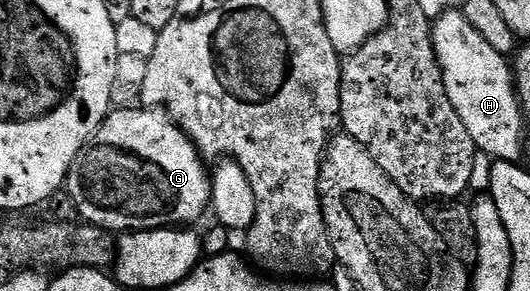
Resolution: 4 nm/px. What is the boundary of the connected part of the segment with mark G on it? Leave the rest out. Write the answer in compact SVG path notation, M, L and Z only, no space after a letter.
M129 107L126 109L113 108L108 116L104 118L104 122L98 127L98 131L90 138L86 144L80 148L80 153L74 159L74 163L68 172L66 182L66 193L72 196L72 201L76 204L76 209L81 213L83 220L90 225L99 225L101 229L109 231L139 231L141 229L166 229L169 227L188 227L191 221L199 219L203 213L209 212L212 203L212 178L209 170L204 170L206 164L205 158L202 156L195 143L188 138L187 133L180 130L179 125L173 121L171 115L165 113L159 107Z

